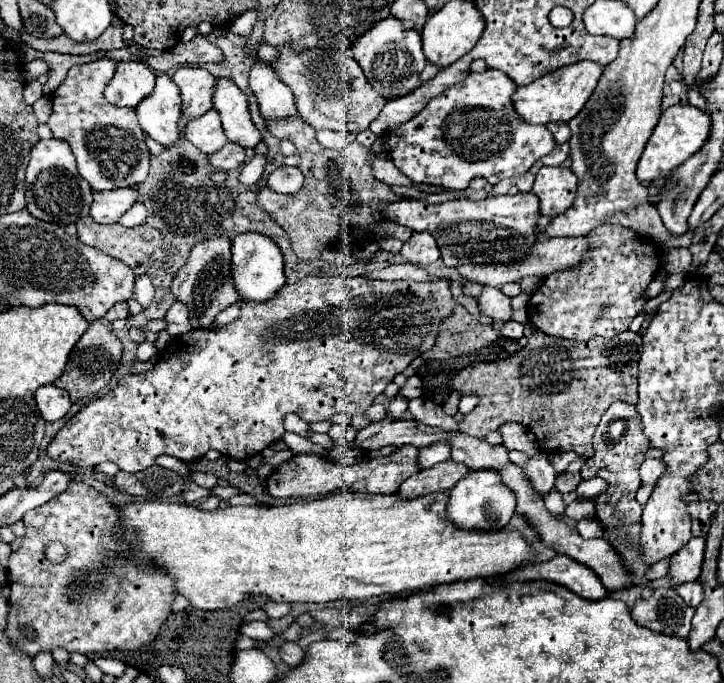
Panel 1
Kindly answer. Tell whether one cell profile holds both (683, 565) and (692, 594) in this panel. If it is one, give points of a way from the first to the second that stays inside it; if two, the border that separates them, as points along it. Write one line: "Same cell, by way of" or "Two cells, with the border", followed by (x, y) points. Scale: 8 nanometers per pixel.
Two cells, with the border (675, 587), (678, 587), (680, 584), (683, 583), (692, 583), (694, 580), (699, 579)

